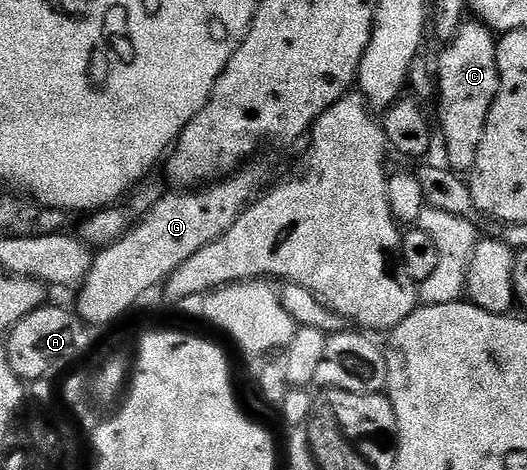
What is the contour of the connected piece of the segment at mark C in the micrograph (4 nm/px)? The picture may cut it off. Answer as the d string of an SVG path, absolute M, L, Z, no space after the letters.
M465 22L460 25L460 32L457 34L457 36L455 36L454 39L451 40L447 45L447 47L445 47L448 49L446 49L445 52L440 56L440 76L438 72L438 96L440 92L440 124L438 120L438 128L439 131L440 128L442 131L444 131L444 152L446 155L448 155L448 161L446 161L447 167L457 174L471 173L474 162L478 158L478 146L482 142L482 134L486 130L486 122L488 121L488 115L490 114L490 106L494 102L494 98L496 97L496 95L498 94L498 90L500 89L500 70L499 64L496 61L497 45L497 37L494 35L491 28L488 28L486 27L486 25L479 22Z

